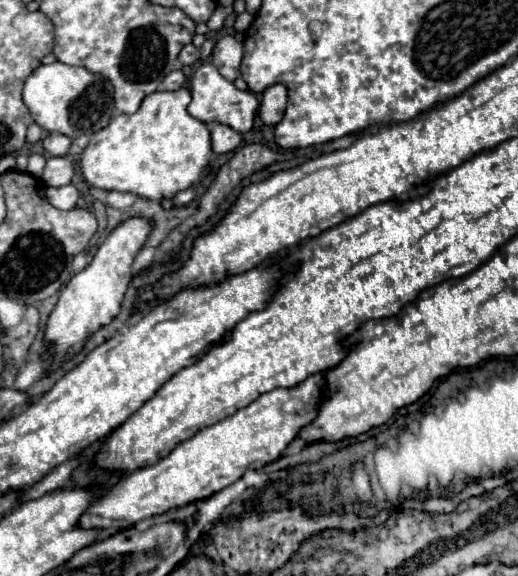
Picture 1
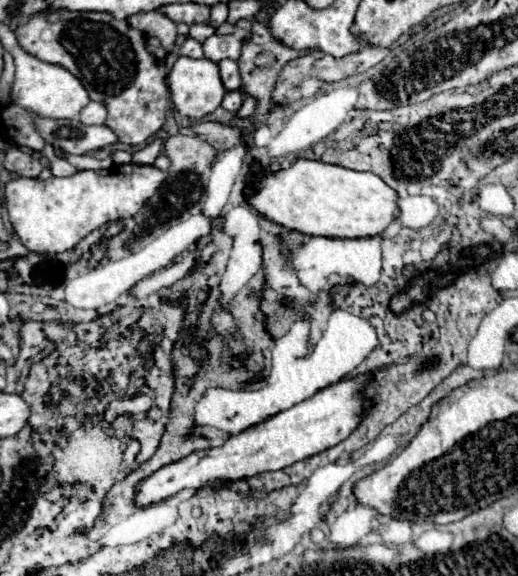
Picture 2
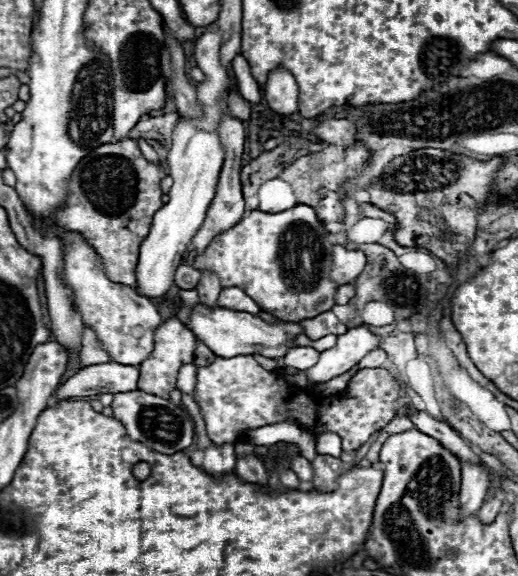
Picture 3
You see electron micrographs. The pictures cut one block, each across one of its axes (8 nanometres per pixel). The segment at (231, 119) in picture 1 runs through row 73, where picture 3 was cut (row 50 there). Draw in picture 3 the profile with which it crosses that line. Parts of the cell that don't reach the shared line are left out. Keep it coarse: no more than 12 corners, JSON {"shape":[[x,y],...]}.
{"shape":[[220,34],[196,40],[200,120],[180,118],[174,184],[140,246],[136,292],[164,296],[216,194]]}

